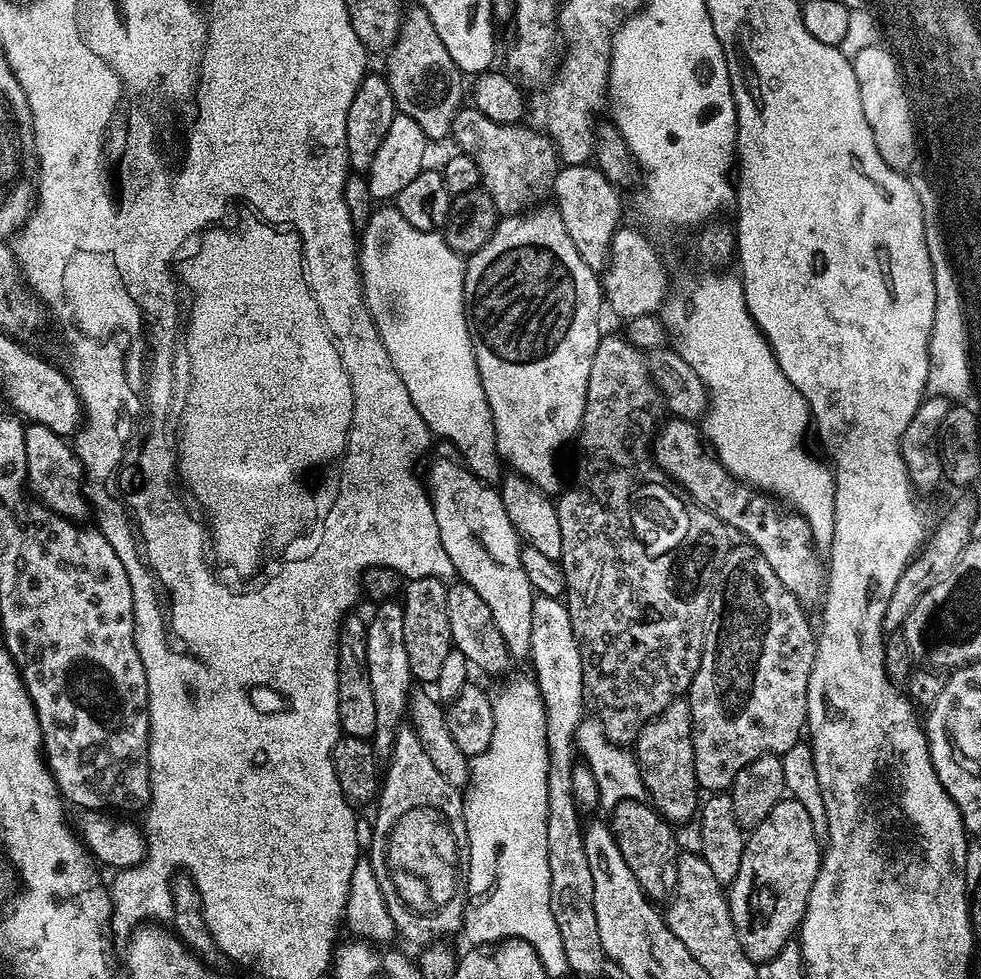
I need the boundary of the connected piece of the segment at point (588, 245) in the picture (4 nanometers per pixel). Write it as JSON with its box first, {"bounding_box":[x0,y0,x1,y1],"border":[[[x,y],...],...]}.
{"bounding_box":[551,163,622,270],"border":[[[591,163],[564,164],[553,180],[551,195],[556,198],[554,207],[562,218],[562,226],[566,226],[566,234],[570,234],[570,242],[574,242],[578,254],[582,254],[582,262],[594,270],[603,269],[608,263],[614,234],[622,224],[621,193],[616,185],[611,184]]]}

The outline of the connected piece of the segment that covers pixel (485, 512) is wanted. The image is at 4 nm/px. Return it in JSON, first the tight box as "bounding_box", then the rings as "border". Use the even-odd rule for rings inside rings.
{"bounding_box":[426,442,534,661],"border":[[[440,442],[431,449],[432,461],[428,464],[426,487],[428,497],[432,499],[434,518],[438,522],[438,534],[442,538],[442,550],[446,550],[446,558],[454,562],[457,577],[463,583],[474,589],[478,598],[486,602],[490,615],[494,617],[494,626],[498,626],[498,634],[508,647],[508,655],[513,661],[527,661],[532,655],[530,650],[530,630],[532,629],[532,602],[534,593],[530,578],[526,578],[526,570],[522,570],[520,550],[522,541],[510,522],[510,514],[506,514],[506,506],[502,506],[499,491],[493,485],[487,484],[478,478],[469,469],[467,464],[457,459],[458,453],[455,444]]]}

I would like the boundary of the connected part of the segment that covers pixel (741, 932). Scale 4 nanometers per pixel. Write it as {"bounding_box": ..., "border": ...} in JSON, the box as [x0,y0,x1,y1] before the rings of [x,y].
{"bounding_box":[726,800,822,962],"border":[[[780,800],[774,810],[766,814],[764,821],[751,829],[744,845],[742,866],[738,866],[738,874],[732,879],[726,895],[738,942],[752,961],[763,962],[776,956],[778,950],[797,935],[800,922],[804,919],[810,890],[814,886],[814,878],[820,869],[821,855],[822,845],[814,838],[814,822],[810,822],[806,806],[802,806],[802,802],[797,800]]]}

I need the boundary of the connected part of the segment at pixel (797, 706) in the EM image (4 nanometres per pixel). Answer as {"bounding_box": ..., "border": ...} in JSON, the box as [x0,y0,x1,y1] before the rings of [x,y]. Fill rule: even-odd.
{"bounding_box":[686,542,816,793],"border":[[[747,542],[737,543],[726,554],[708,607],[708,626],[704,630],[704,649],[698,670],[686,693],[692,711],[694,774],[705,793],[731,789],[742,766],[754,758],[789,752],[801,743],[802,729],[808,719],[808,683],[816,657],[814,624],[808,621],[805,605],[790,594],[770,562]]]}

